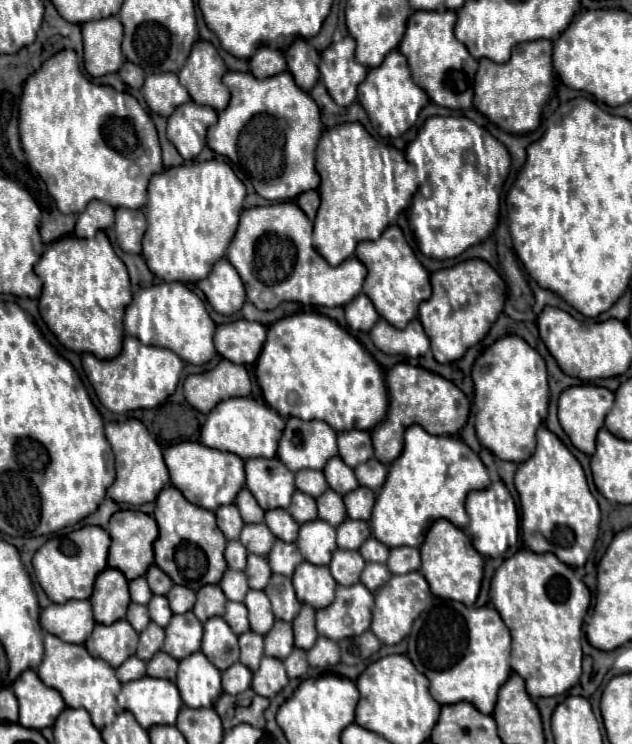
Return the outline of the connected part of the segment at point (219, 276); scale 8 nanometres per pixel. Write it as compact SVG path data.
M228 259L216 261L212 273L200 279L198 287L202 289L214 311L222 315L236 313L246 301L244 283L240 281L240 275L236 273L236 269L230 265Z

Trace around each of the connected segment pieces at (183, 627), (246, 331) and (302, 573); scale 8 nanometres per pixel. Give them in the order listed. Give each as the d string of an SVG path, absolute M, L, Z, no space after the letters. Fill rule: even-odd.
M188 611L182 615L172 615L168 627L166 627L166 641L164 641L164 651L178 661L200 651L202 643L202 623L198 617Z
M238 319L216 327L214 345L216 351L238 365L254 363L266 341L266 327L258 321Z
M302 561L296 567L292 581L294 581L296 597L302 603L312 605L314 609L322 609L324 605L332 603L336 581L332 581L332 575L328 573L328 567L312 565L308 561Z

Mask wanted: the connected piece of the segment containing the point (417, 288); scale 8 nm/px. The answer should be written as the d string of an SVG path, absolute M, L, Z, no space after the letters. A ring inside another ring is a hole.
M390 225L376 241L360 241L356 247L356 257L366 265L368 277L364 281L364 293L376 305L376 311L382 319L404 329L412 317L418 313L418 305L430 297L430 277L422 263L416 259L412 247L406 243L402 229L398 225Z

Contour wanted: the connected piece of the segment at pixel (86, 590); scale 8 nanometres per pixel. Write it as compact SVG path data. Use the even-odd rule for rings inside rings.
M86 525L66 535L52 537L36 551L32 559L36 579L50 597L50 601L54 603L64 603L70 599L88 599L92 595L96 575L106 569L108 549L110 549L110 535L96 525Z

